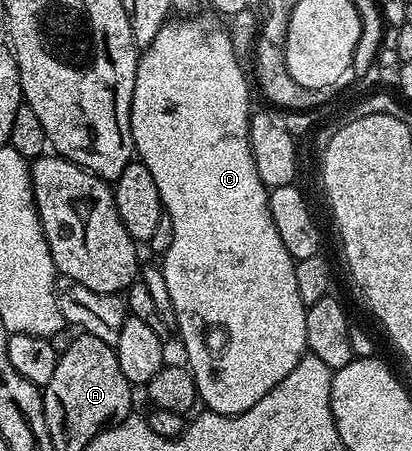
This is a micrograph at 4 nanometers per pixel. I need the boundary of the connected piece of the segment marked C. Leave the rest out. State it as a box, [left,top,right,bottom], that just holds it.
[132,16,308,414]

